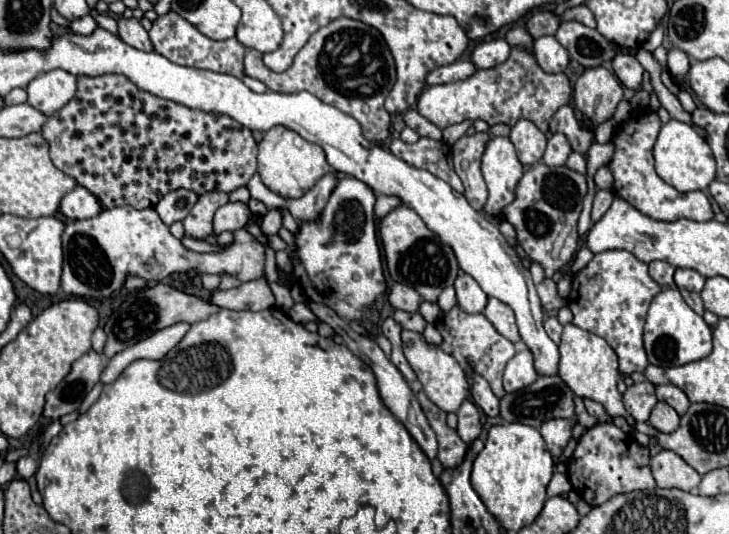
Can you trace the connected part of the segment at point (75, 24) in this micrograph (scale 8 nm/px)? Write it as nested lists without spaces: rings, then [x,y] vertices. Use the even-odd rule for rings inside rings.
[[[86,15],[86,17],[82,17],[82,19],[74,19],[74,21],[70,23],[70,27],[72,27],[74,33],[80,33],[80,35],[92,35],[92,33],[98,29],[98,23],[94,21],[92,15]]]

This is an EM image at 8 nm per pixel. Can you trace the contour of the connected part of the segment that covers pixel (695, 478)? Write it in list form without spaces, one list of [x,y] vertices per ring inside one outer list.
[[[660,451],[658,455],[652,457],[650,461],[652,475],[656,479],[658,487],[664,489],[682,489],[682,491],[692,491],[700,485],[700,475],[674,451]]]

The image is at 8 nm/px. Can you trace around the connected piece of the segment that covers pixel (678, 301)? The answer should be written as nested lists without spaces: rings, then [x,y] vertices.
[[[676,289],[660,291],[646,315],[644,325],[644,349],[648,355],[648,363],[658,367],[678,367],[698,359],[704,359],[712,353],[712,329],[702,319],[702,315],[694,313]]]

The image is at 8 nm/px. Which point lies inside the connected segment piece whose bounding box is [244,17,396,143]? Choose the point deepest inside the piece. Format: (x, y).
(347, 64)

